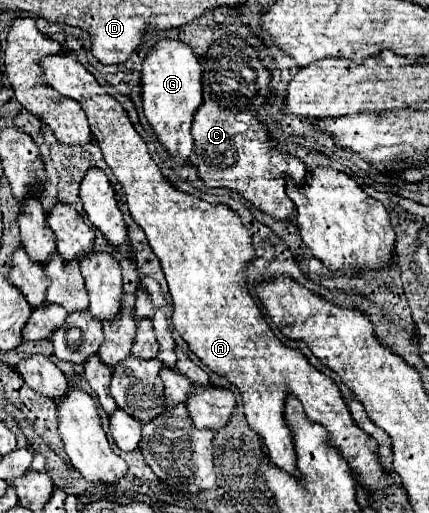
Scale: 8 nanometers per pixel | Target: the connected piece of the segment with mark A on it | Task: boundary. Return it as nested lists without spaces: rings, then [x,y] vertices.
[[[65,52],[65,54],[51,56],[51,58],[43,58],[41,66],[43,66],[43,72],[47,76],[49,86],[53,86],[63,98],[71,98],[71,100],[79,102],[83,112],[87,114],[93,138],[101,146],[101,152],[103,152],[103,158],[105,158],[107,166],[115,172],[117,180],[121,182],[121,186],[125,190],[125,202],[129,206],[129,212],[131,212],[133,220],[147,234],[149,246],[151,246],[151,250],[155,252],[155,256],[161,262],[161,268],[163,268],[167,284],[169,284],[169,294],[173,298],[173,326],[179,330],[179,334],[187,342],[189,350],[211,372],[215,372],[219,376],[225,376],[233,386],[239,388],[243,404],[245,404],[245,418],[247,418],[251,430],[257,432],[257,436],[263,440],[265,448],[269,450],[267,452],[269,460],[277,468],[285,470],[291,476],[299,474],[295,446],[293,446],[293,436],[291,436],[291,430],[289,430],[287,420],[285,420],[285,400],[289,396],[295,396],[297,400],[301,400],[305,416],[311,422],[321,424],[327,430],[329,446],[337,448],[339,454],[343,456],[343,460],[347,460],[349,468],[357,474],[359,484],[363,488],[369,488],[373,494],[387,496],[389,482],[385,480],[385,468],[379,462],[379,454],[377,454],[379,452],[379,444],[373,438],[369,438],[363,430],[355,428],[355,422],[353,422],[353,418],[349,414],[349,408],[347,408],[345,400],[339,394],[339,388],[325,374],[321,374],[313,366],[309,366],[309,362],[303,358],[303,354],[297,348],[287,348],[273,334],[273,330],[265,322],[259,306],[251,298],[250,291],[248,292],[247,278],[245,278],[243,270],[253,258],[257,258],[257,254],[253,250],[251,234],[241,224],[241,218],[229,206],[223,206],[223,204],[213,206],[213,204],[207,204],[207,202],[203,202],[203,200],[199,200],[199,198],[195,198],[191,194],[175,190],[161,176],[159,166],[149,156],[143,138],[135,132],[135,128],[129,122],[127,112],[123,110],[123,106],[117,100],[113,100],[105,92],[105,88],[101,84],[97,84],[93,74],[87,72],[83,68],[83,64],[77,62],[75,54]]]

